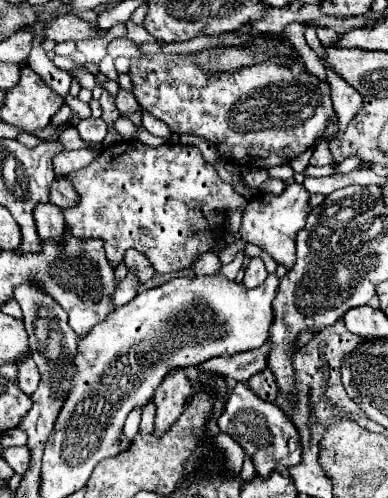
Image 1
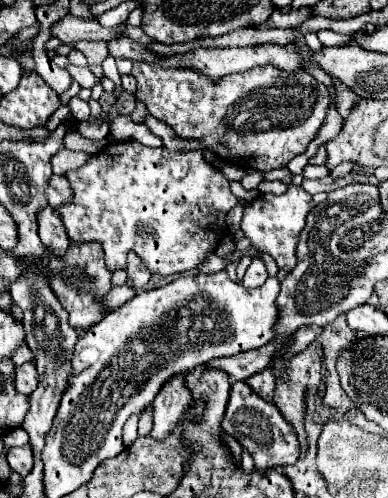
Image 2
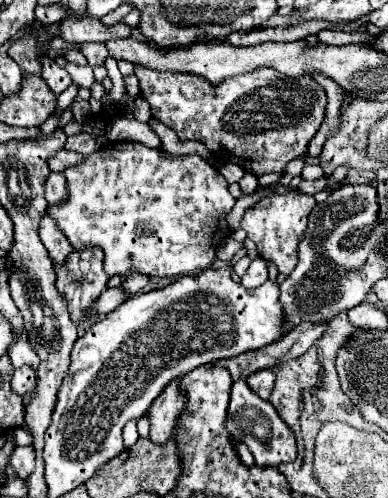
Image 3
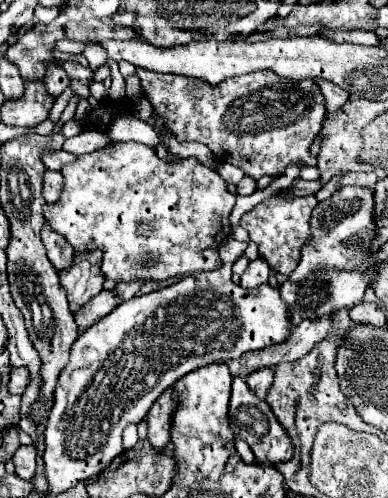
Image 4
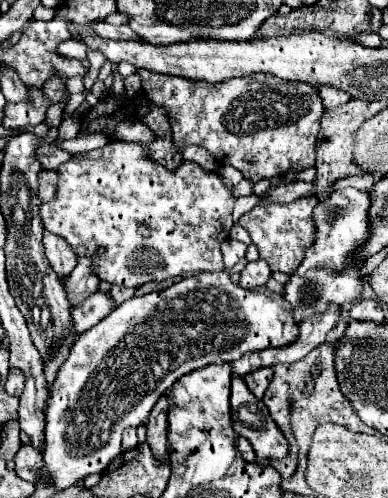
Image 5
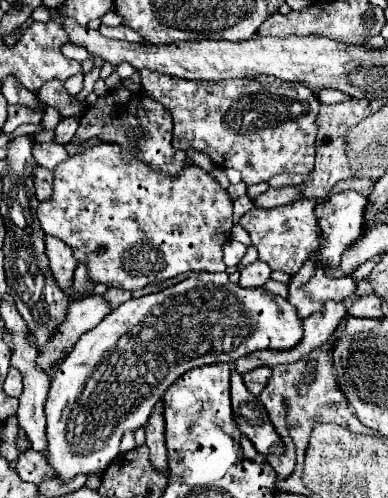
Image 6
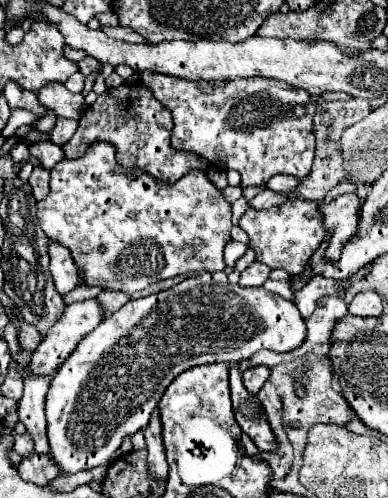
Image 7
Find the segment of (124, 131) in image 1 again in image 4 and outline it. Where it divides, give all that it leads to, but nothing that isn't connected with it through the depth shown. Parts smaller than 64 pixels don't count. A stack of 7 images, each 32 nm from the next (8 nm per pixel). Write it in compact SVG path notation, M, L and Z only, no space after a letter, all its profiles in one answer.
M126 114L108 128L108 138L110 140L132 140L132 142L142 142L146 146L154 147L159 142L159 136L150 128L148 122L142 122L134 118L132 114Z

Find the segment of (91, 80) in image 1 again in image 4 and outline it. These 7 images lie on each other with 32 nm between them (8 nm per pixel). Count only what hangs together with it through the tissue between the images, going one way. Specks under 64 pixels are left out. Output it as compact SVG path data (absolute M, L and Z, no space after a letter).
M64 62L62 68L68 72L68 76L70 76L72 80L82 82L84 86L90 86L90 84L92 84L94 72L92 72L88 66L80 66L78 62Z

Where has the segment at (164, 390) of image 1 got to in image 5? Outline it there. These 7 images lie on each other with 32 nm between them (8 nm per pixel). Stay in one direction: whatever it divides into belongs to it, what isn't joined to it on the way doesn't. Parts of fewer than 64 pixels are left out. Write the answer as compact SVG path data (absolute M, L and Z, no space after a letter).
M164 396L156 402L156 408L152 408L148 416L148 444L152 446L152 452L158 460L166 458L168 450L168 400Z

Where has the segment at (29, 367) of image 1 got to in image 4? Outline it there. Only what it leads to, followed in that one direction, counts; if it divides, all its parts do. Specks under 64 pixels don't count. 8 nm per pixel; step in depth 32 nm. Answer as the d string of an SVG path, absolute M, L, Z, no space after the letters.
M14 368L10 374L10 382L8 382L8 390L12 394L24 394L24 388L28 388L28 370L26 368Z

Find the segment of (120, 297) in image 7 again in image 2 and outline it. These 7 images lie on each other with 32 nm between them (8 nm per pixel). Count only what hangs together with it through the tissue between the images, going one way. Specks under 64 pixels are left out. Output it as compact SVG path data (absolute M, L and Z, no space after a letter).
M128 252L128 266L130 266L130 272L128 272L128 282L140 290L152 276L152 272L148 272L144 268L144 264L140 264L140 256L136 256L134 252Z

